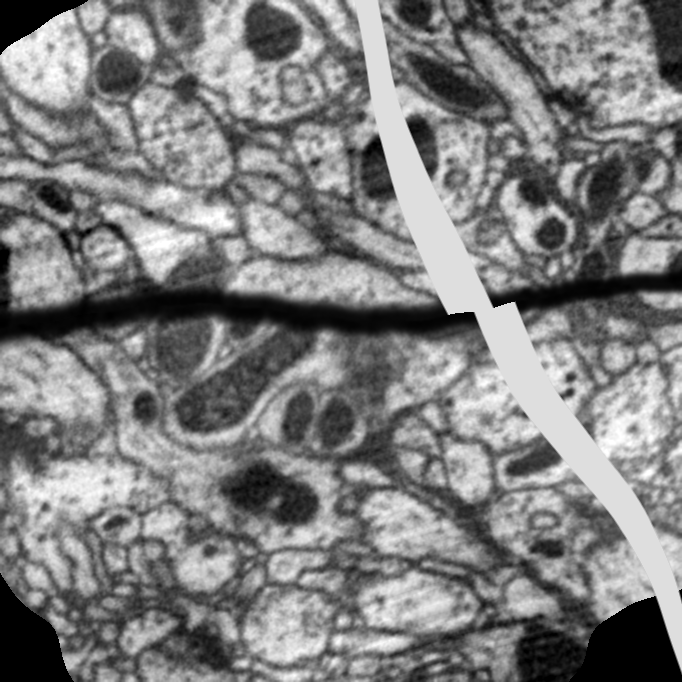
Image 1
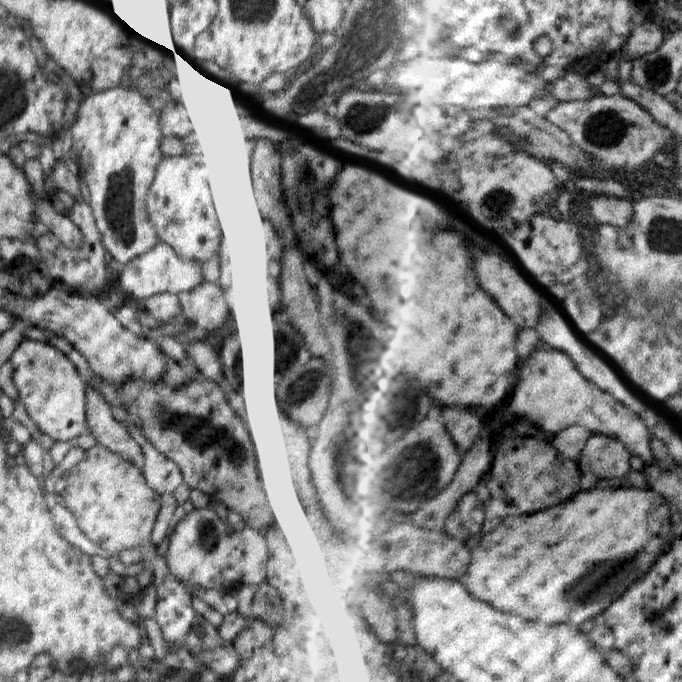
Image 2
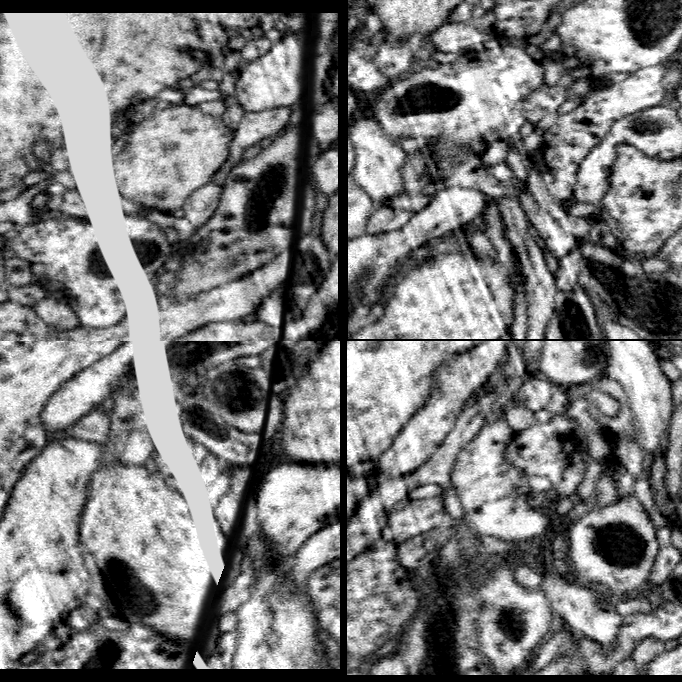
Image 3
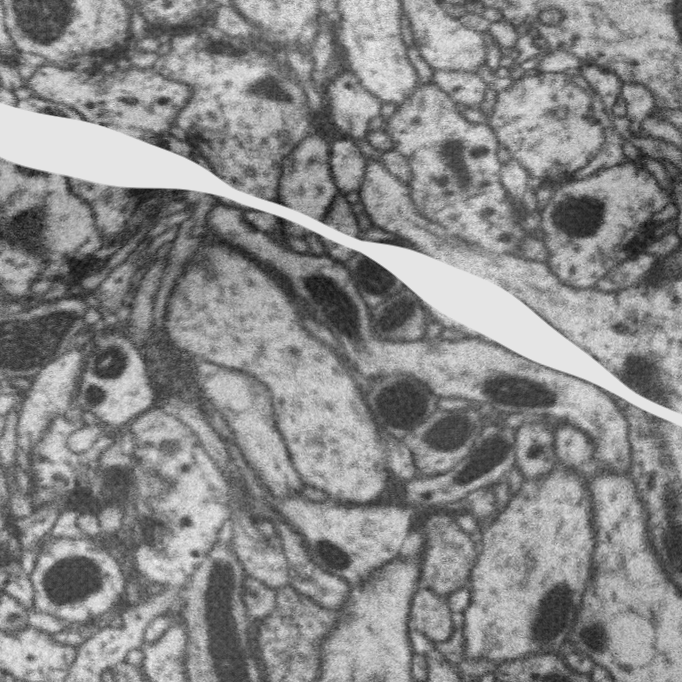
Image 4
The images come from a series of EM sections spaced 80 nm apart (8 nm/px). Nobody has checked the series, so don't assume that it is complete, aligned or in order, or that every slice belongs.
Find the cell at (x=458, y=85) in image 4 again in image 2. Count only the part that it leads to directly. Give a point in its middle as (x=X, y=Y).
(x=105, y=430)

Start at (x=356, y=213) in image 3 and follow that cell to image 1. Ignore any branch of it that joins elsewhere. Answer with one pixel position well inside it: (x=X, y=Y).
(x=411, y=430)

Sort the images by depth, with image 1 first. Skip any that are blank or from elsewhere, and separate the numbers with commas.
1, 2, 3, 4

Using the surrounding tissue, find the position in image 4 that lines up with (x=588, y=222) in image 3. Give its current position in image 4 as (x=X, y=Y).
(x=81, y=269)

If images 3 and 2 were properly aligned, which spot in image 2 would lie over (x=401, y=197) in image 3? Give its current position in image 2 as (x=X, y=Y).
(x=214, y=252)

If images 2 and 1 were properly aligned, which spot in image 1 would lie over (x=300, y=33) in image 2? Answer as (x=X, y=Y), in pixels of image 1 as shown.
(x=648, y=244)

